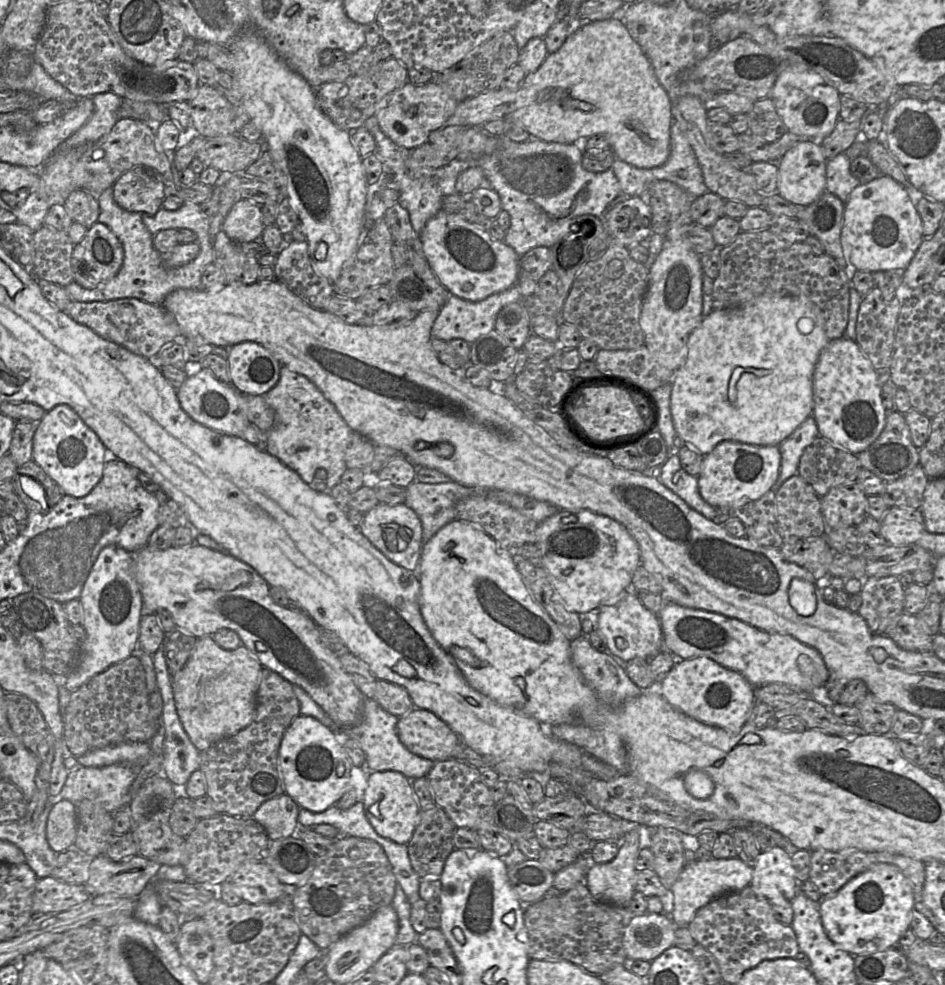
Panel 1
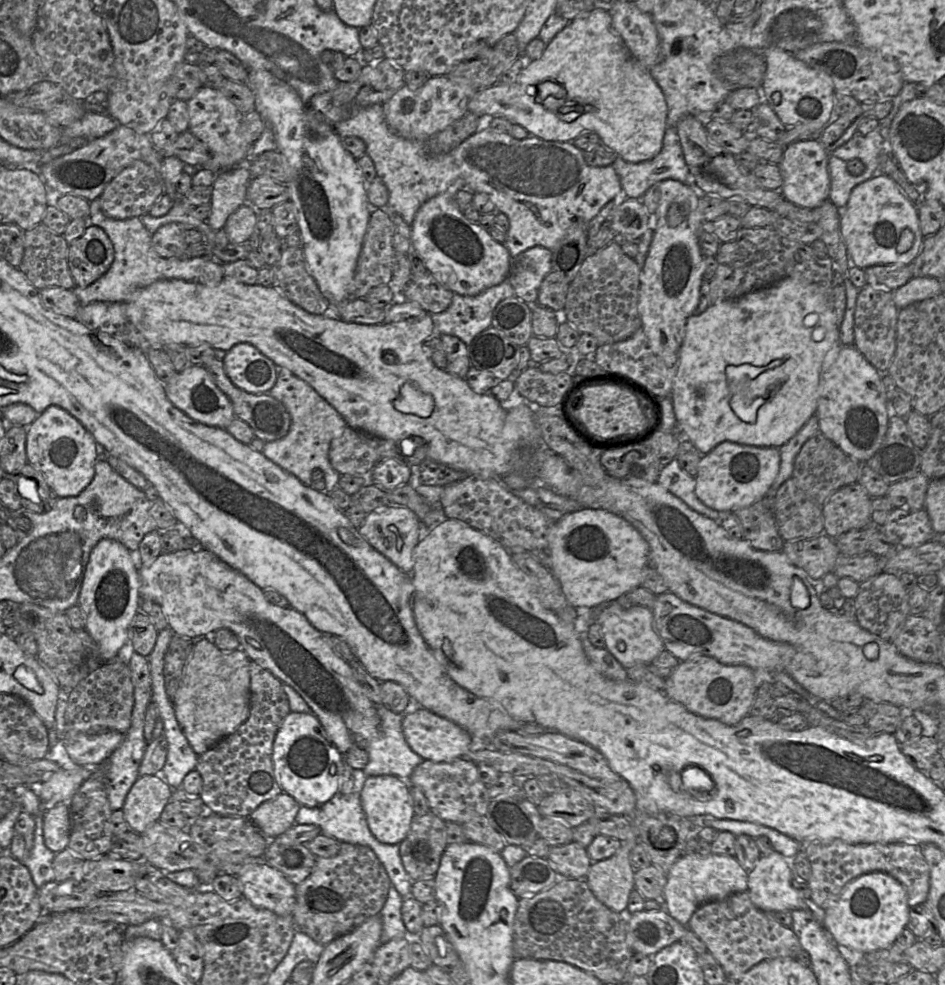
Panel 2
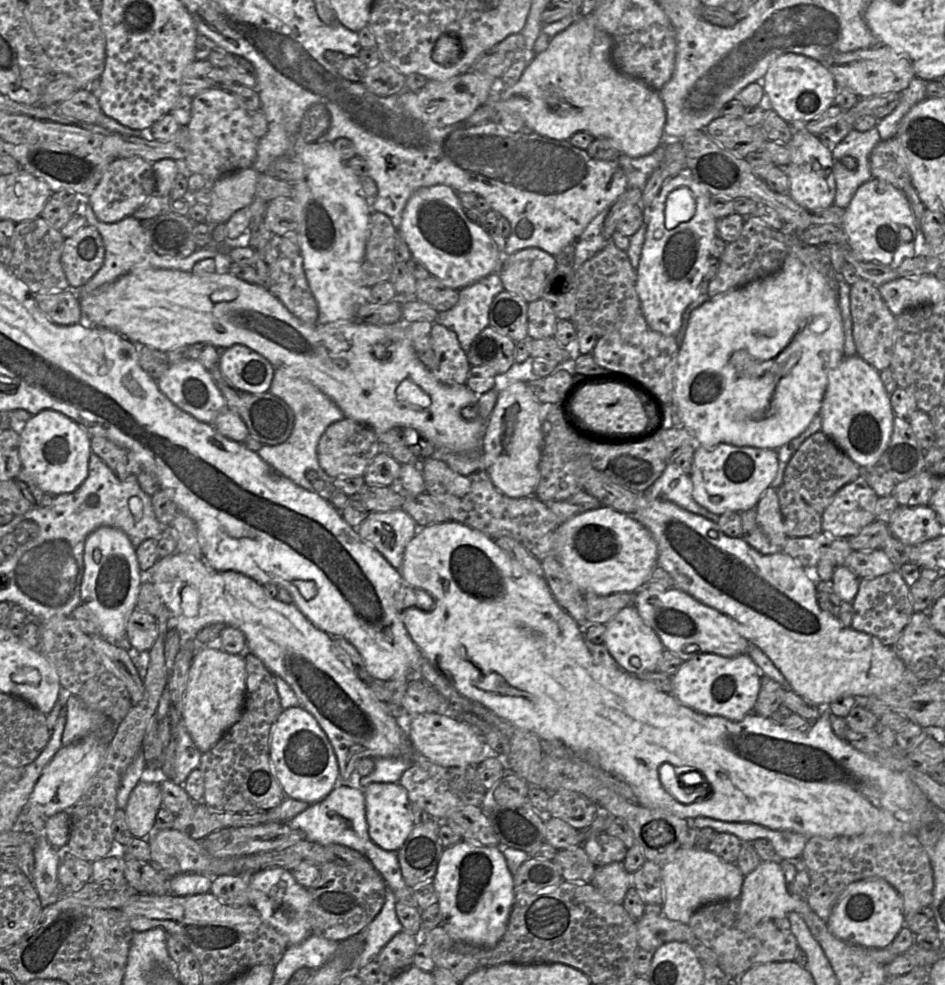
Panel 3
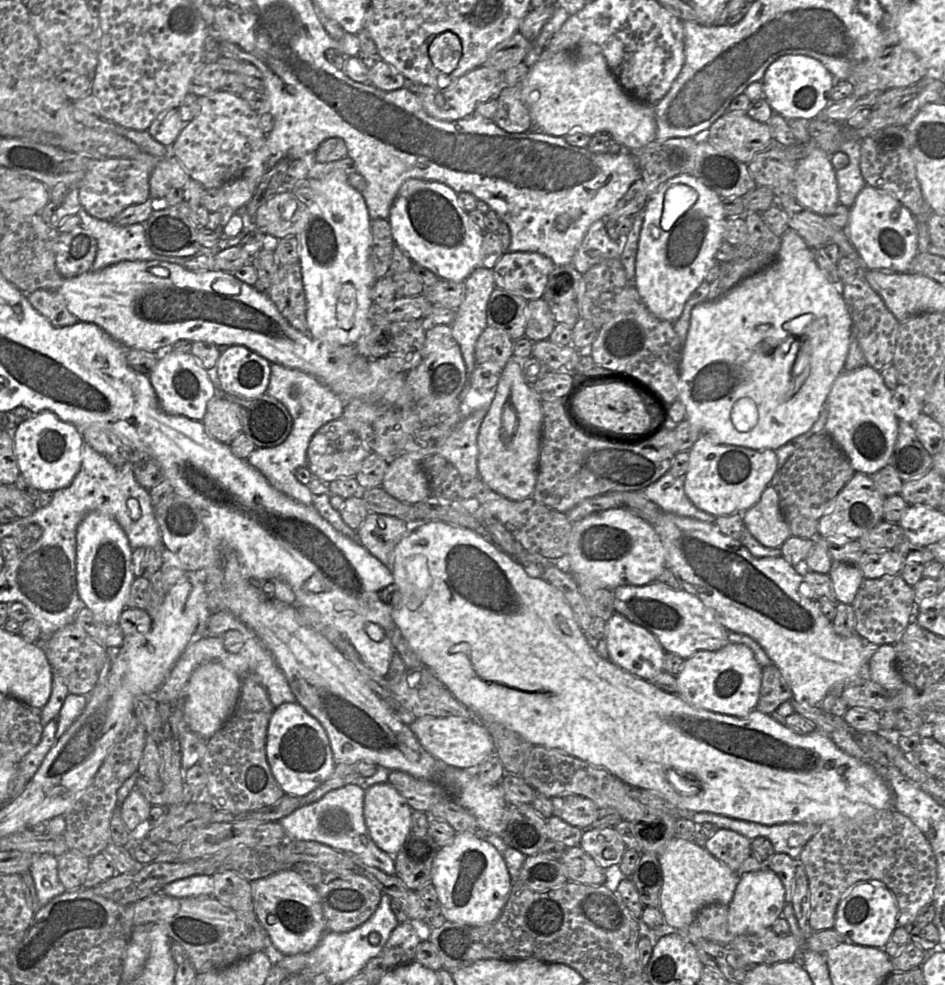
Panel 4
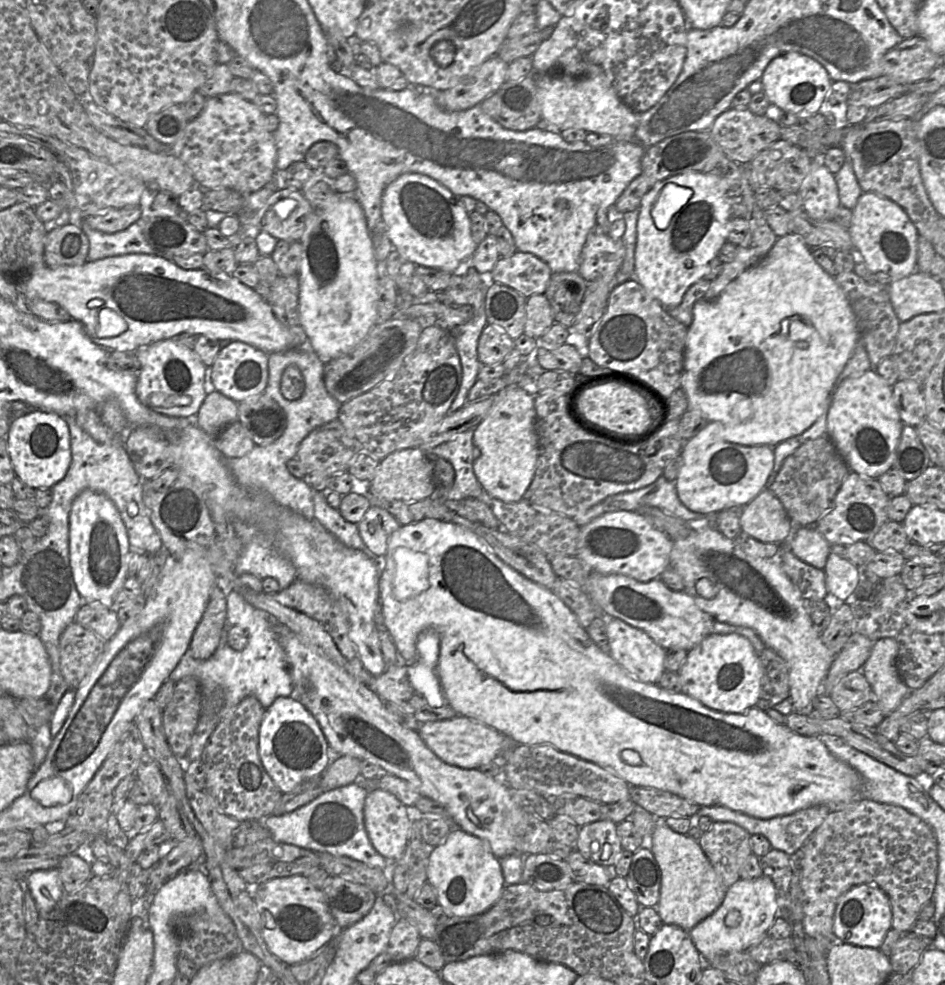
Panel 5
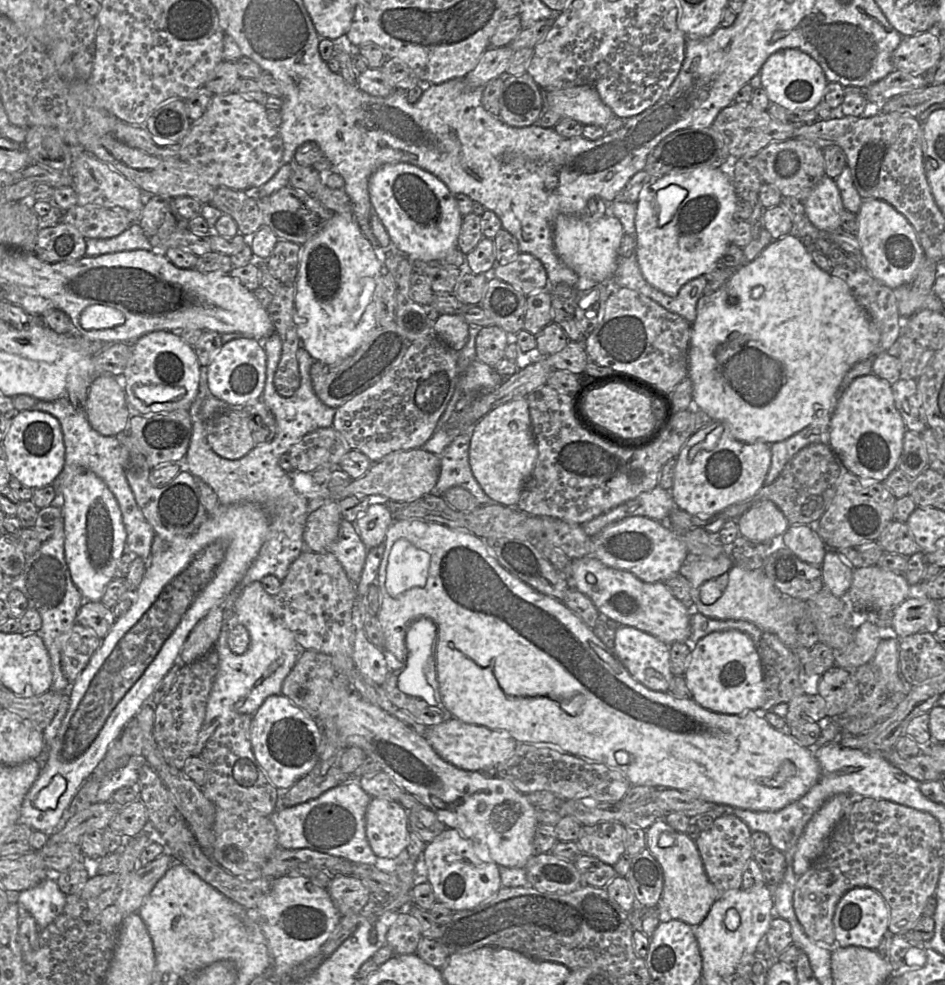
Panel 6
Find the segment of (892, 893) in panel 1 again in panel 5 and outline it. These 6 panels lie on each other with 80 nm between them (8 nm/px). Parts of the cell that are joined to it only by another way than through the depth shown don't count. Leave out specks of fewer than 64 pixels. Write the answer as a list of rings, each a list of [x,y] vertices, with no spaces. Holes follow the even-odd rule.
[[[859,884],[849,889],[839,899],[834,916],[833,932],[843,943],[879,949],[891,929],[891,902],[879,886]]]

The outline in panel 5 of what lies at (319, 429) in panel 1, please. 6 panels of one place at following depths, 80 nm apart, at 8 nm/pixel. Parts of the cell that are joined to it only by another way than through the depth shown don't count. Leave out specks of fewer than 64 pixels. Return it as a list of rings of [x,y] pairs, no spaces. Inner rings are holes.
[[[308,338],[307,342],[295,347],[294,350],[268,354],[268,381],[263,393],[273,399],[285,412],[286,428],[283,434],[271,444],[255,445],[250,452],[240,458],[223,459],[240,486],[252,491],[264,492],[281,506],[301,514],[308,520],[314,519],[313,495],[315,491],[304,480],[292,476],[287,470],[286,463],[295,458],[301,442],[312,430],[338,418],[339,409],[343,403],[339,403],[327,392],[323,375],[324,363],[312,350]],[[290,365],[300,370],[305,384],[304,393],[296,400],[287,400],[280,391],[283,371]]]

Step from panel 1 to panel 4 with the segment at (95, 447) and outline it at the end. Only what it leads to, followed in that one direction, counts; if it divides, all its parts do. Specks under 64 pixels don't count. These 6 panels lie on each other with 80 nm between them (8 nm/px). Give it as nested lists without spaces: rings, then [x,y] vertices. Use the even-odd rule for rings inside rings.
[[[49,411],[24,419],[12,432],[14,451],[20,474],[39,491],[56,491],[68,487],[81,467],[83,432]]]

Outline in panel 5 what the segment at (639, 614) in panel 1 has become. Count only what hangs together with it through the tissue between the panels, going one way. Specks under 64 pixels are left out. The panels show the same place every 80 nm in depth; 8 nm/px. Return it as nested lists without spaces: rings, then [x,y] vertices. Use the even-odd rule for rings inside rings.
[[[606,619],[609,654],[638,680],[657,684],[665,669],[666,652],[647,633],[623,620]]]

